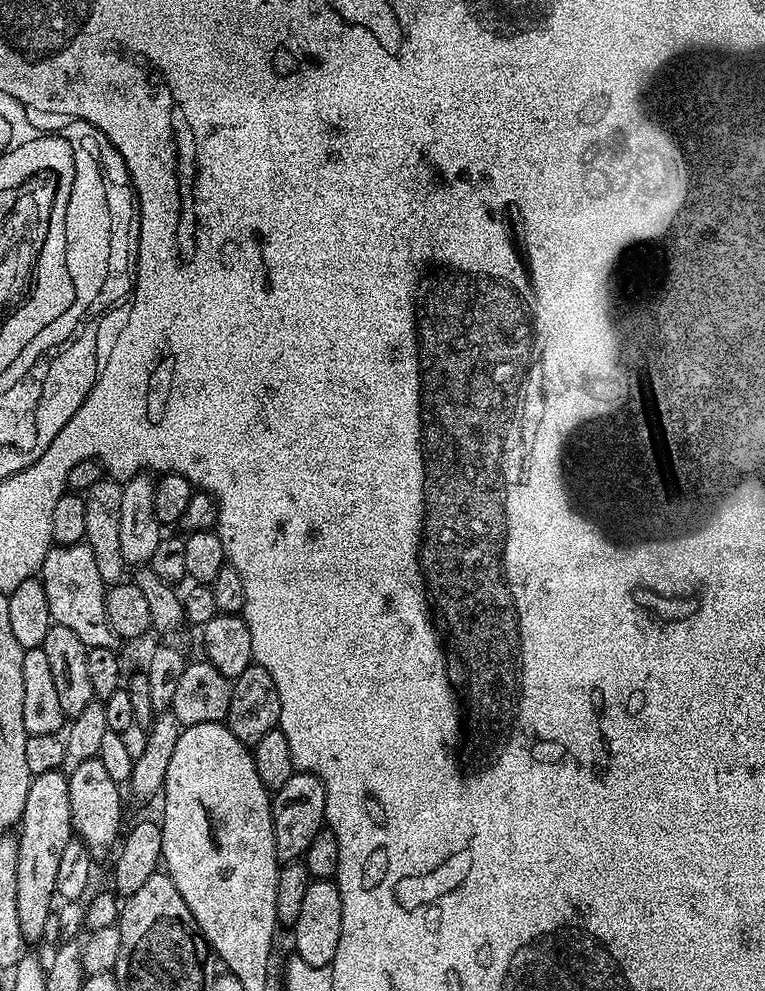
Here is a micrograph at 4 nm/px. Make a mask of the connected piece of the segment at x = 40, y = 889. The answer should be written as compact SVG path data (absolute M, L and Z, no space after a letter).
M47 772L46 774L38 774L37 776L32 777L32 785L30 790L26 794L26 806L22 810L22 818L18 825L18 839L20 846L18 848L18 926L22 926L22 934L24 935L25 941L35 942L42 941L43 930L45 929L45 919L54 911L54 903L57 899L56 895L56 883L58 882L58 865L64 849L66 847L66 842L70 842L74 839L74 833L72 831L72 815L70 814L70 786L68 785L68 778L64 772Z

